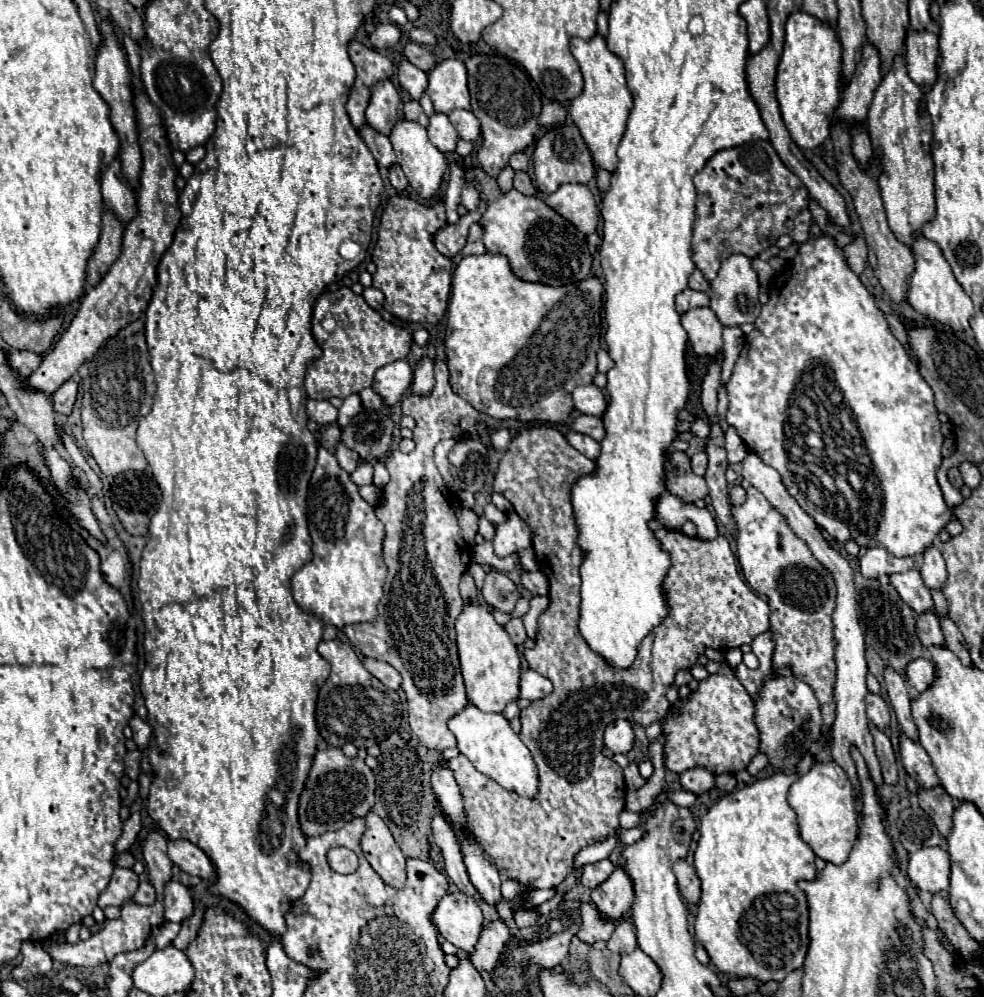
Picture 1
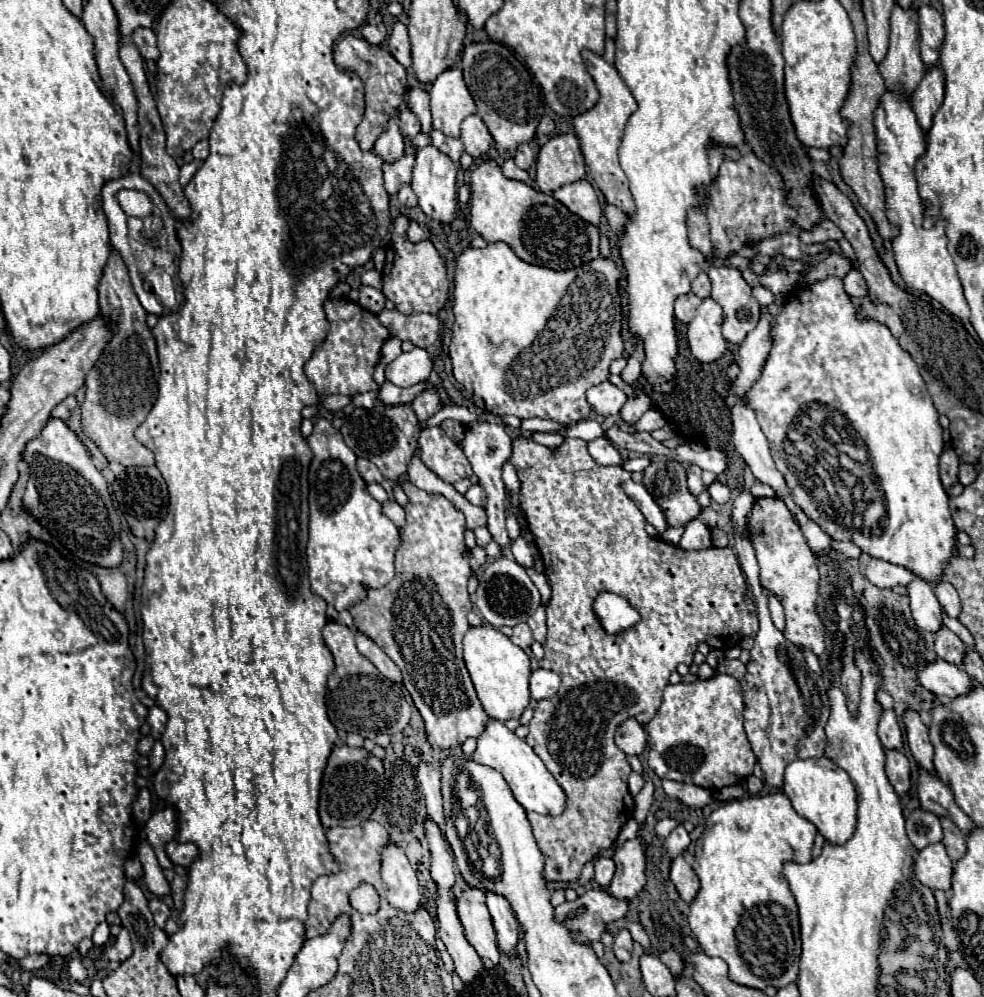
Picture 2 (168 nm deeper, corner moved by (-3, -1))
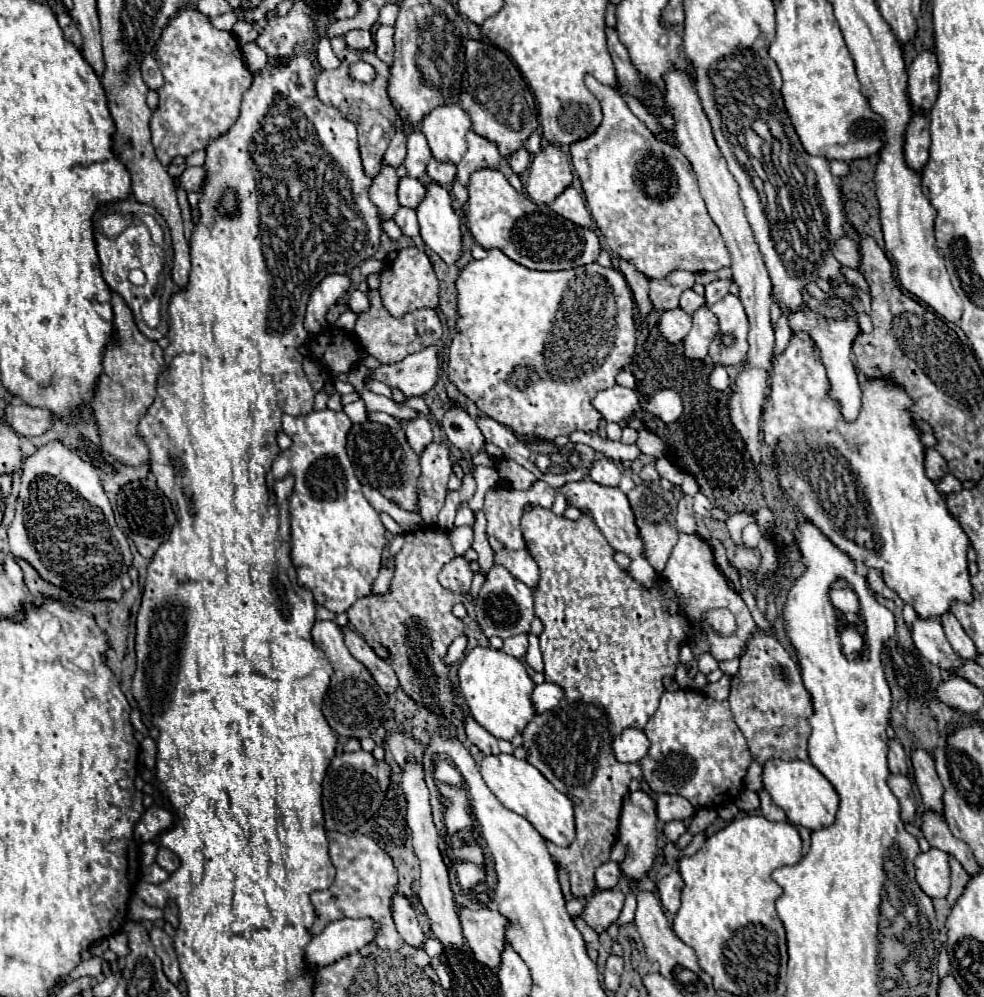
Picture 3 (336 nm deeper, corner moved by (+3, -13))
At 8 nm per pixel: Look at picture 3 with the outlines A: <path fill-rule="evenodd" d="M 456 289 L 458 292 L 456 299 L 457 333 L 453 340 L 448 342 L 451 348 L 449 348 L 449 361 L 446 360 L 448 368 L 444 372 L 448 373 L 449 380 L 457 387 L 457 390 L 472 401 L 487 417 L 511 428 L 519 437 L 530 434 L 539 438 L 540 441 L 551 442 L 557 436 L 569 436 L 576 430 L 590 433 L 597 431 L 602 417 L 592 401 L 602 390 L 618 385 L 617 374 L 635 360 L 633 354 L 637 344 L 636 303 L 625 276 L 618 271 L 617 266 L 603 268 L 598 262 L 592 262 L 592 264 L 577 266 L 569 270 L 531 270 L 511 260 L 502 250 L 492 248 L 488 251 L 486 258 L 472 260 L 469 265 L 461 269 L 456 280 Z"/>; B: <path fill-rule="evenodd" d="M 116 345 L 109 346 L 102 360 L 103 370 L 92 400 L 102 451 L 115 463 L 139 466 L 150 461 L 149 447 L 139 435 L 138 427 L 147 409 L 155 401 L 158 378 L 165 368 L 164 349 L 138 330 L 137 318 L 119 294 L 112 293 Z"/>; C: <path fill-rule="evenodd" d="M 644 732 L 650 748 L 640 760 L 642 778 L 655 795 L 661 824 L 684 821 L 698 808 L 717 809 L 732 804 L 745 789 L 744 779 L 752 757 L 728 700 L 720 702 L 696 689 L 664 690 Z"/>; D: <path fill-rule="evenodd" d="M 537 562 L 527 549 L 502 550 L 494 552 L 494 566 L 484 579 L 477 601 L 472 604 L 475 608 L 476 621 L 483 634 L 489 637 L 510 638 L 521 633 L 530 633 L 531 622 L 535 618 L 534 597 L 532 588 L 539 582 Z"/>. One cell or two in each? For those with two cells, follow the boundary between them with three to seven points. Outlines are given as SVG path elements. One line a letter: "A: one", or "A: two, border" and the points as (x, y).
A: one
B: one
C: two, border (655, 796), (661, 792), (676, 793), (684, 797), (696, 808)
D: two, border (494, 564), (502, 565), (514, 577), (531, 588)

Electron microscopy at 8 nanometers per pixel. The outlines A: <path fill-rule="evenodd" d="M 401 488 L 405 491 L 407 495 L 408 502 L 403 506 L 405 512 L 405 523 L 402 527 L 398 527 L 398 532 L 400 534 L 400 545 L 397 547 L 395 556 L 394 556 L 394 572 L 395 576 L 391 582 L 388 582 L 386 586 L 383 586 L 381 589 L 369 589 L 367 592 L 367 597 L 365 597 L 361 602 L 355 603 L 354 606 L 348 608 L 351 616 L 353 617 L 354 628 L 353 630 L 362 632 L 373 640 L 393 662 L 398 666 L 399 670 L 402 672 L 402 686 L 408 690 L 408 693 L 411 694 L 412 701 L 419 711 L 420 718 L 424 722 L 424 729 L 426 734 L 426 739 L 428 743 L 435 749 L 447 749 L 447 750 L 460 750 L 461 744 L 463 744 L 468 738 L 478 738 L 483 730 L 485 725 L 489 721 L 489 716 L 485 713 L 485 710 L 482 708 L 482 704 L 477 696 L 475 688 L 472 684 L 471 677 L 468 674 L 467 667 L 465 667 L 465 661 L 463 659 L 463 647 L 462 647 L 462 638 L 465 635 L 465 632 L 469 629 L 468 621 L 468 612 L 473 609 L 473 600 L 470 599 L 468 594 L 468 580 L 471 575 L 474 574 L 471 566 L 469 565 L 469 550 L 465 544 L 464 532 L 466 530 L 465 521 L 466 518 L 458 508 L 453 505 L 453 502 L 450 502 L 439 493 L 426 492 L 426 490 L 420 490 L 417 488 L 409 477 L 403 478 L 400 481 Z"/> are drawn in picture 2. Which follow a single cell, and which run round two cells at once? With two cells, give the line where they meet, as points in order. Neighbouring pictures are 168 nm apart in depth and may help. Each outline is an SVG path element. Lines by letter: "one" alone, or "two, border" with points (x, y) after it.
A: one

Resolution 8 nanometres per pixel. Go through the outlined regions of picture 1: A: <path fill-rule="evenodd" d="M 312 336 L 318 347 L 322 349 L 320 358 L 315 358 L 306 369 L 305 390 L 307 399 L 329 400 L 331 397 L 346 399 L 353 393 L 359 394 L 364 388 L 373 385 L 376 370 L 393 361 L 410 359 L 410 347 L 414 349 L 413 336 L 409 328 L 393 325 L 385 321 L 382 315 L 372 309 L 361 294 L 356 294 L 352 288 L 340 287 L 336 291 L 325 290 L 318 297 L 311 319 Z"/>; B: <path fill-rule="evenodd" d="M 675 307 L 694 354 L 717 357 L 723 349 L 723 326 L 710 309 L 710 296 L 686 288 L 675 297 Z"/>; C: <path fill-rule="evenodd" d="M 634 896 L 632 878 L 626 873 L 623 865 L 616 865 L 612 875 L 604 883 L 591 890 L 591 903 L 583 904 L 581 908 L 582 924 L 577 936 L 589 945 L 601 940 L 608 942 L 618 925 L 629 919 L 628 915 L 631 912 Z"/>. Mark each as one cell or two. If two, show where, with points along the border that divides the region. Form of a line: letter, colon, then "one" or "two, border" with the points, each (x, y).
A: one
B: two, border (709, 306), (695, 306), (680, 315)
C: two, border (591, 903), (608, 918), (614, 919), (623, 915), (627, 916)

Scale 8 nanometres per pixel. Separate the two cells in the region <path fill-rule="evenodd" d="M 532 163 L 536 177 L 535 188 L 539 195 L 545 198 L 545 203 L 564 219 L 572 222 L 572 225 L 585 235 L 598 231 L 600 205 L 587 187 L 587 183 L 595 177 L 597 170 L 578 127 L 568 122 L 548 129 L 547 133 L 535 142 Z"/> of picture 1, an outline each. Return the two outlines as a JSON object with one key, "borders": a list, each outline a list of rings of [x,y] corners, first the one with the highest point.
{"borders":[[[[570,122],[548,129],[547,133],[535,142],[532,163],[536,177],[535,188],[542,197],[551,195],[560,185],[566,183],[587,184],[597,172],[592,155],[580,136],[580,130]]],[[[566,183],[544,198],[551,209],[572,222],[585,235],[598,231],[600,205],[587,184]]]]}

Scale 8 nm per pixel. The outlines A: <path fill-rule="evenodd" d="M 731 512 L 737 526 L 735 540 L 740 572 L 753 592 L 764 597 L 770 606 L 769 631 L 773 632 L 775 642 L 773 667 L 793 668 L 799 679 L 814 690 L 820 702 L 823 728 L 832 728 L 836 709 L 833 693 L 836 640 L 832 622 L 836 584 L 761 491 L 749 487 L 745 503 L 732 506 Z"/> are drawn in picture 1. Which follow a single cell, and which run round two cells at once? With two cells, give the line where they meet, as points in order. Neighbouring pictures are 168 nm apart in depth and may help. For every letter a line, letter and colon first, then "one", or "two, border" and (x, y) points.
A: one

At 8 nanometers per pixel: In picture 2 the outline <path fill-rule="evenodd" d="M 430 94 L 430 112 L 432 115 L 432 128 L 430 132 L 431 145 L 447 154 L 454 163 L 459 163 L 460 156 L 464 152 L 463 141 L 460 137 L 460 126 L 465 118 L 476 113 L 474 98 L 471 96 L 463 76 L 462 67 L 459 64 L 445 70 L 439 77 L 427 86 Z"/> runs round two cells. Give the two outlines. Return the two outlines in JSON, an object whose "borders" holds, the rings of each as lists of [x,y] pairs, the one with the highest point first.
{"borders":[[[[459,64],[445,70],[427,86],[430,94],[432,128],[451,137],[460,137],[460,126],[465,118],[476,113],[471,96]]],[[[433,129],[430,132],[431,145],[435,146],[436,149],[443,152],[443,154],[447,154],[448,158],[454,163],[459,163],[460,156],[462,152],[464,152],[463,141],[461,141],[461,137],[451,137],[443,134],[441,130]]]]}

